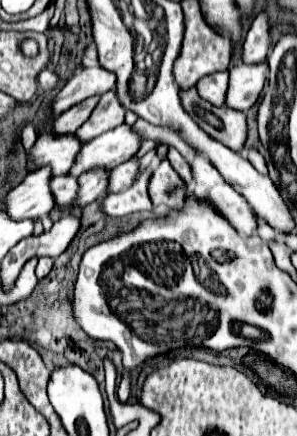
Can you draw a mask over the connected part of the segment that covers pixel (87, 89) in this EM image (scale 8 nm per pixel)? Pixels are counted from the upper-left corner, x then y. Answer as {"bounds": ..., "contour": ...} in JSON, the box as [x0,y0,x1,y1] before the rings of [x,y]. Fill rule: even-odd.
{"bounds":[47,65,117,121],"contour":[[[99,65],[85,67],[83,71],[75,73],[67,81],[67,85],[53,97],[53,105],[51,105],[53,111],[51,111],[51,115],[47,115],[47,121],[93,95],[103,95],[105,91],[113,89],[115,83],[117,83],[117,77],[111,71],[107,71]]]}

